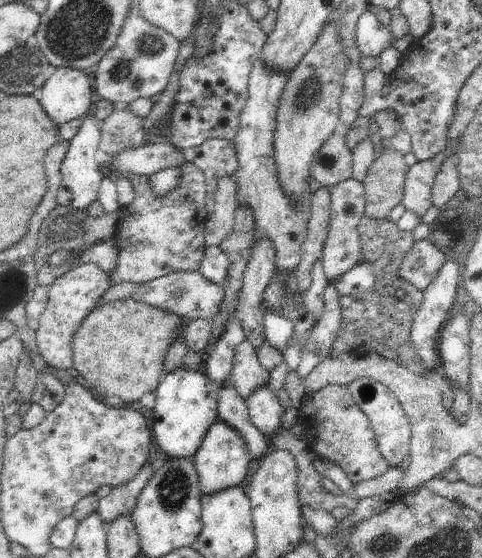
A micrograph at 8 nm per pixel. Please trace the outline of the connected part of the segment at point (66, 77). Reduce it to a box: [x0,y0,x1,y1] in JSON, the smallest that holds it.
[41,67,91,126]

